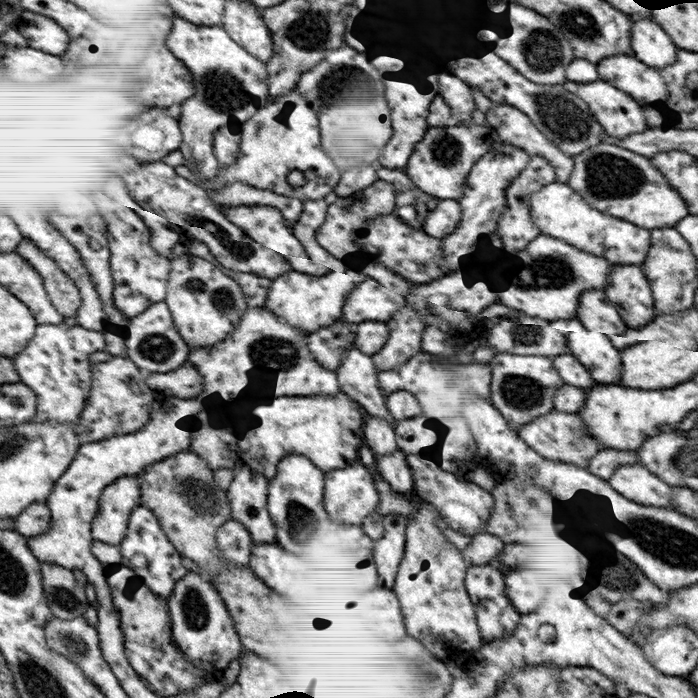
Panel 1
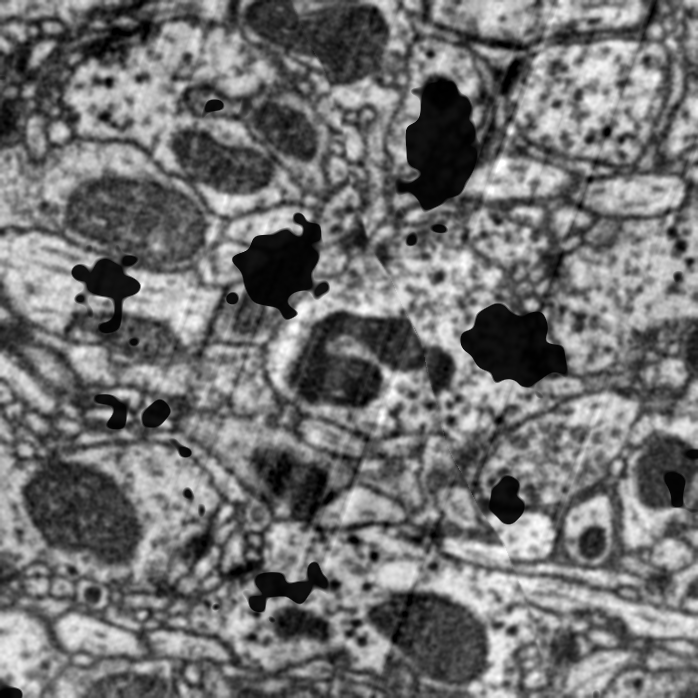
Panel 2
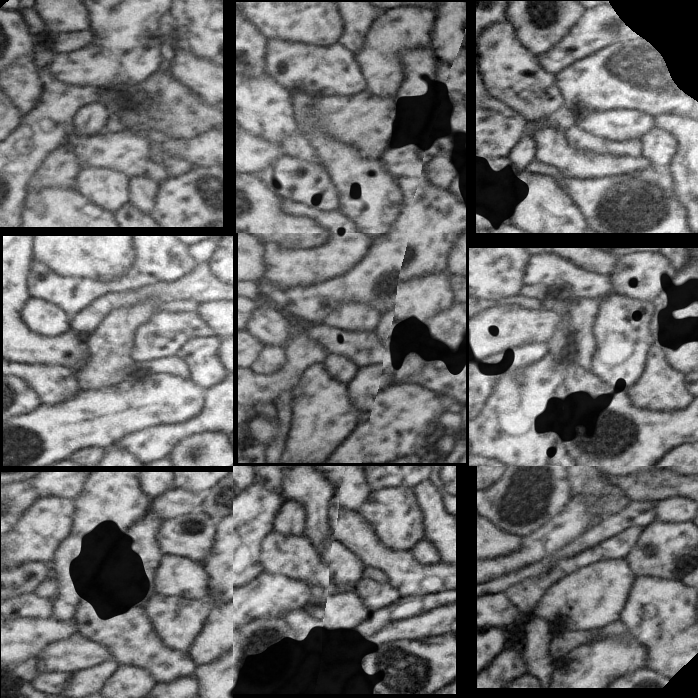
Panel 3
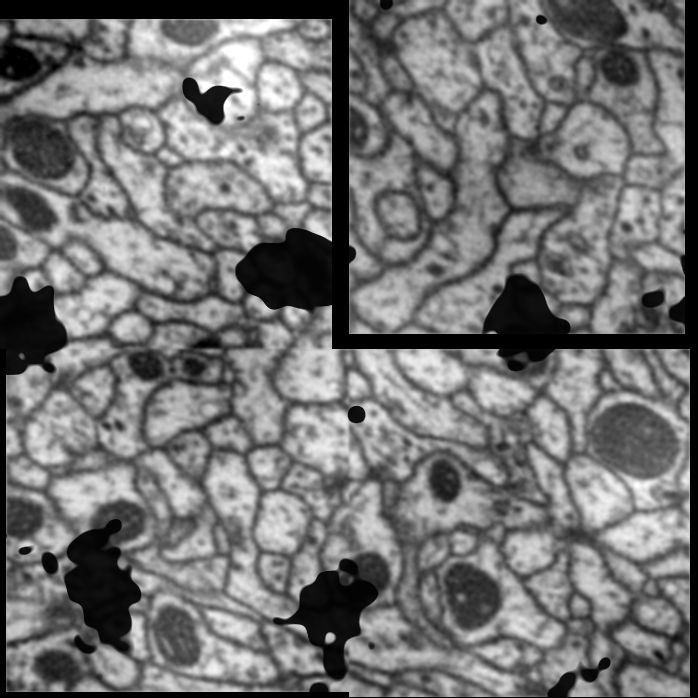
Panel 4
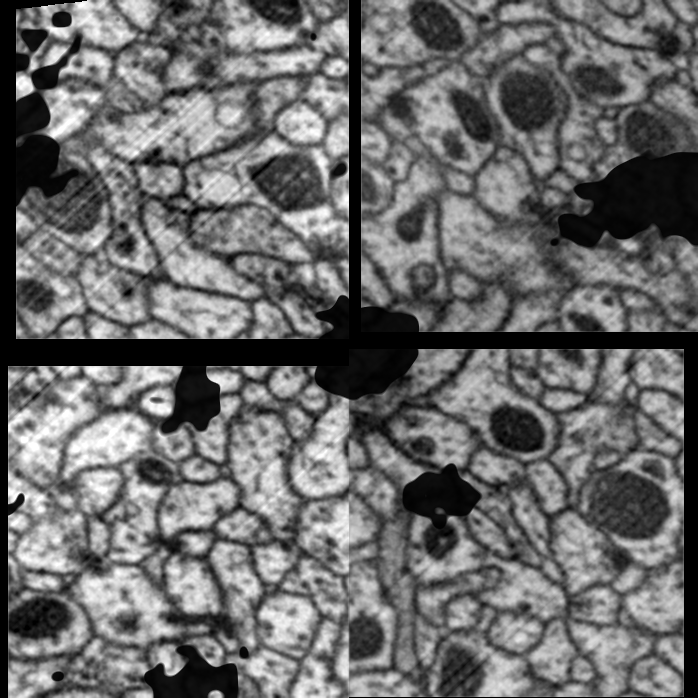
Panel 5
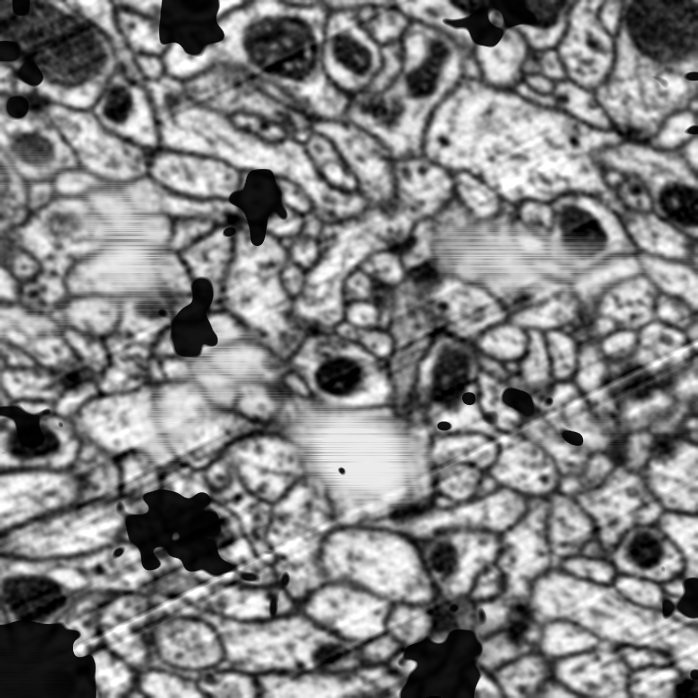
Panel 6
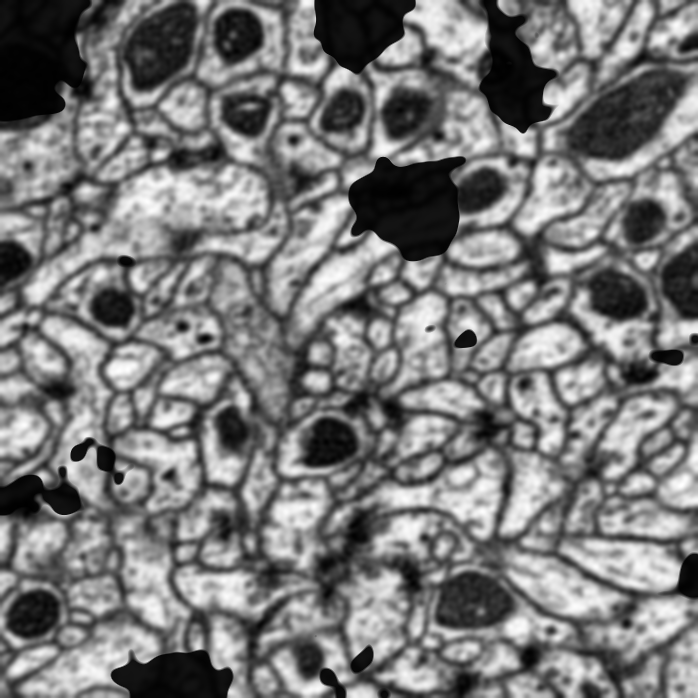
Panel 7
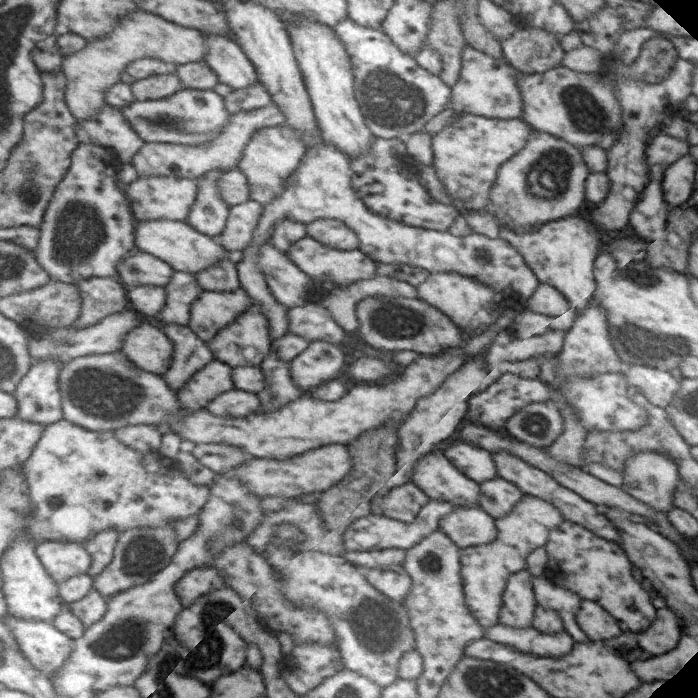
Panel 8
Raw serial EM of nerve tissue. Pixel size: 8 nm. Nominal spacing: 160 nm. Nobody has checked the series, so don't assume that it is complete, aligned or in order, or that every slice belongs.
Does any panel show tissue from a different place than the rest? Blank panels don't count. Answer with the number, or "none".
2

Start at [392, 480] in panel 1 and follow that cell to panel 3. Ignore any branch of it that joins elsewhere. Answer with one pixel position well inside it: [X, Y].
[225, 318]

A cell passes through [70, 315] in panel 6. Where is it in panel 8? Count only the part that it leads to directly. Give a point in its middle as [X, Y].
[153, 199]

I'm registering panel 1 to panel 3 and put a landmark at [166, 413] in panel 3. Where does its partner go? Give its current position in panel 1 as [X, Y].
[505, 437]

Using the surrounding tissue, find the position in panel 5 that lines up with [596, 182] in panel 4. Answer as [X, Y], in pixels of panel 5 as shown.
[611, 245]

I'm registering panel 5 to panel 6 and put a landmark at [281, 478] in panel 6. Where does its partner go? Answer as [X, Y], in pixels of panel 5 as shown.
[304, 638]

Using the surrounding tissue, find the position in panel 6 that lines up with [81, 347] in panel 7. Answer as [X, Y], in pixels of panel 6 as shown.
[604, 285]

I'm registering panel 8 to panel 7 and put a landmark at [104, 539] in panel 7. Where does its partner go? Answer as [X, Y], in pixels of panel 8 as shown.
[595, 411]

